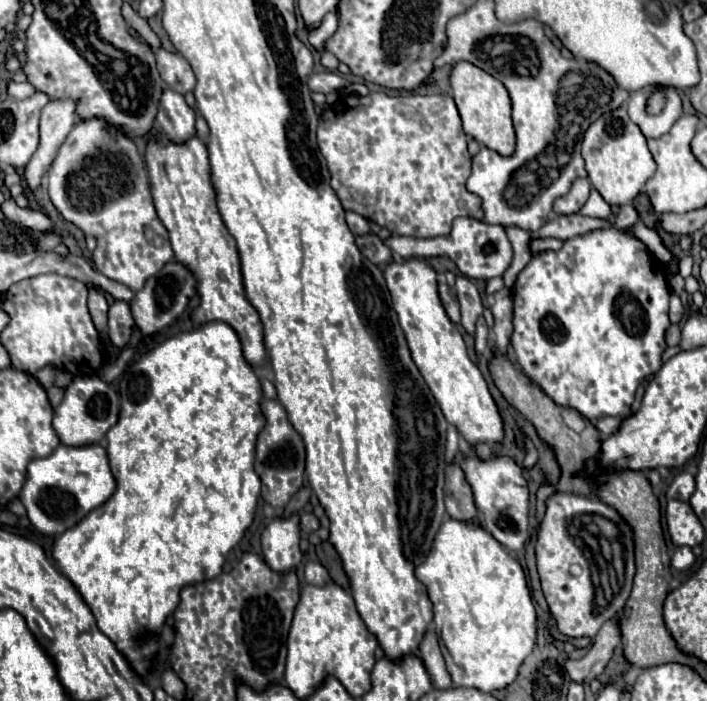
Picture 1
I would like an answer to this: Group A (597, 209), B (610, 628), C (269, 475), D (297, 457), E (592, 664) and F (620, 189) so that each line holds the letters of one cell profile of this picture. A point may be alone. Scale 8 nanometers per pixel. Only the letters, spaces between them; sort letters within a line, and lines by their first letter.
A
B E
C D
F

